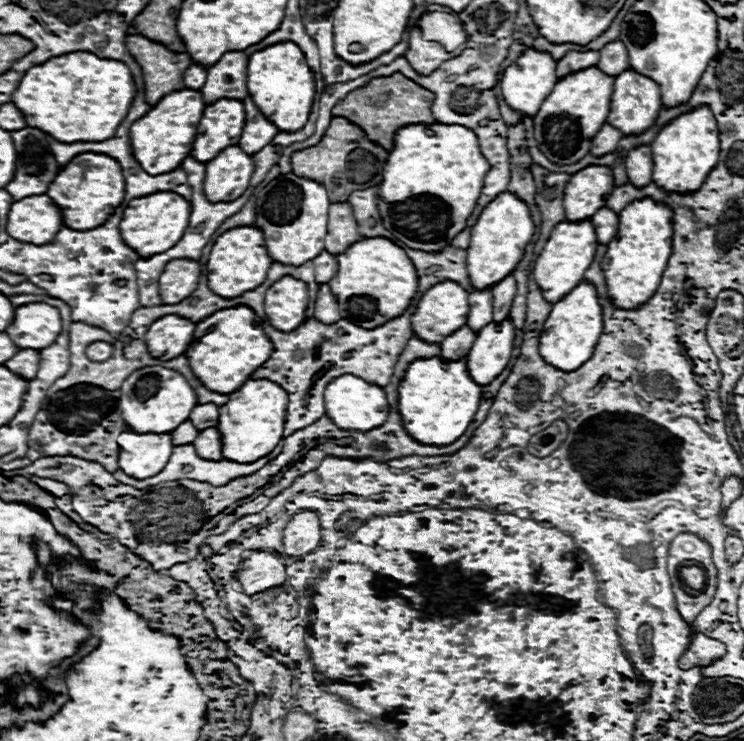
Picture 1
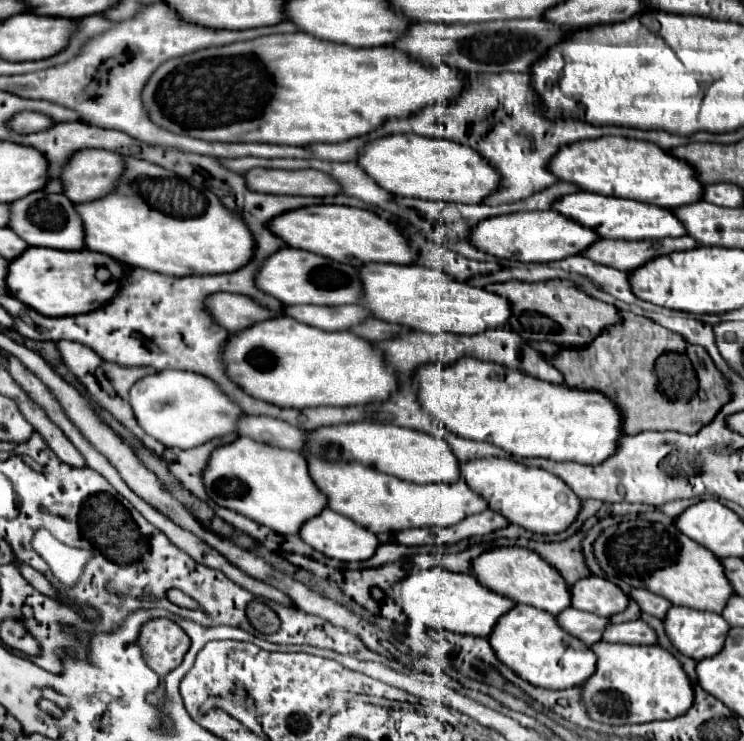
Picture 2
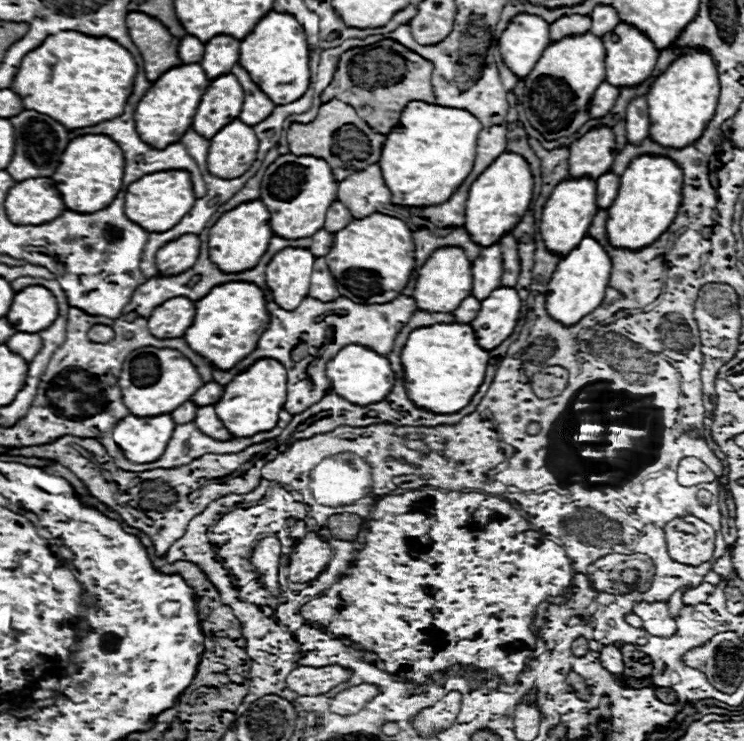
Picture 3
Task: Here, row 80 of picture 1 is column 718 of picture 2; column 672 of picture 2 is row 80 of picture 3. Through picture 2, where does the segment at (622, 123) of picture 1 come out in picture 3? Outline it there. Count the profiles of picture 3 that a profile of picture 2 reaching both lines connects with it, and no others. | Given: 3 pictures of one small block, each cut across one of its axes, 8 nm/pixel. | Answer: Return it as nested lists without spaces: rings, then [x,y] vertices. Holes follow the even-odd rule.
[[[620,22],[602,42],[606,46],[606,80],[612,86],[636,86],[652,76],[658,50],[642,32]]]

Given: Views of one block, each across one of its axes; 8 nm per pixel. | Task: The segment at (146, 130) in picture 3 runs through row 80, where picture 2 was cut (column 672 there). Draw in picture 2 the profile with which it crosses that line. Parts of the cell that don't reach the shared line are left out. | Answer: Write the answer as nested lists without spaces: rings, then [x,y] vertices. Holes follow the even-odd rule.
[[[602,136],[596,140],[582,140],[562,146],[560,152],[552,158],[550,170],[560,180],[578,184],[588,192],[632,198],[670,210],[700,202],[704,190],[704,184],[698,178],[698,170],[688,166],[684,160],[646,140],[622,136]]]

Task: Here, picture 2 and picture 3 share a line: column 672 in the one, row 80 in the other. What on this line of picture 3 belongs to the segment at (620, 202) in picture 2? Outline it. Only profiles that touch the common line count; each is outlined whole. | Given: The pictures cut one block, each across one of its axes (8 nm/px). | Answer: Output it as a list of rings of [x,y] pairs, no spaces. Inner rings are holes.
[[[224,74],[210,82],[194,114],[192,130],[200,136],[214,138],[218,130],[238,118],[244,104],[244,90],[234,74]]]

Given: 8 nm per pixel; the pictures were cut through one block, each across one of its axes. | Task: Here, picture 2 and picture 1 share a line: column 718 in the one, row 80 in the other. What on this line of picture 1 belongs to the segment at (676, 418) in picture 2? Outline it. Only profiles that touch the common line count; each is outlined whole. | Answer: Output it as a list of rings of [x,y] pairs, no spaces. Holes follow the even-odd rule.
[[[392,74],[374,78],[368,86],[350,92],[342,102],[338,102],[338,106],[334,106],[332,114],[348,118],[352,124],[366,132],[368,140],[380,144],[384,150],[390,152],[398,128],[408,124],[434,124],[434,116],[430,110],[432,102],[434,94],[430,90],[424,90],[422,86],[404,78],[402,74]]]

